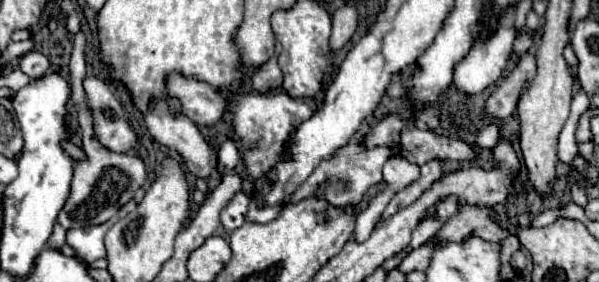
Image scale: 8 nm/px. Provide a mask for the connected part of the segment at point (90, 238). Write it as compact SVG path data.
M119 212L117 216L113 216L109 222L101 224L101 226L91 226L91 228L79 228L79 230L69 230L67 232L67 244L77 252L77 256L81 260L85 260L87 264L105 258L105 232L121 218L123 214Z

